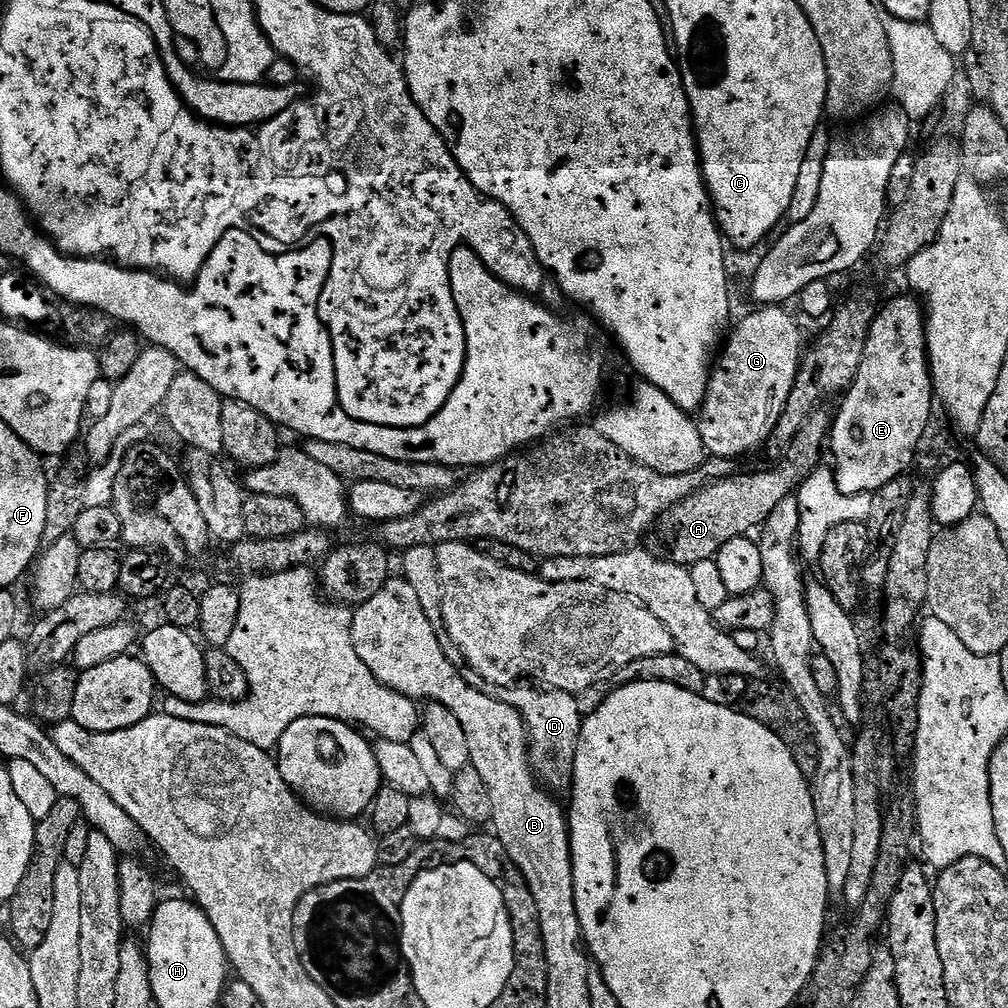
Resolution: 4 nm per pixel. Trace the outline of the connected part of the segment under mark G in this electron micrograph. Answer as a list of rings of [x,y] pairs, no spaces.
[[[784,306],[757,307],[757,312],[750,313],[737,328],[735,325],[727,333],[726,343],[708,377],[708,389],[704,391],[704,402],[698,413],[700,437],[709,457],[721,456],[731,460],[744,458],[747,452],[755,448],[763,449],[768,443],[768,437],[778,426],[796,381],[802,355],[800,328],[786,309]]]

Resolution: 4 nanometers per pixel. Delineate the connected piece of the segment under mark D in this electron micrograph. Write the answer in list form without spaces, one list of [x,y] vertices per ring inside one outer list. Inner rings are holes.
[[[494,684],[490,691],[494,698],[520,711],[524,729],[528,732],[528,763],[531,764],[537,781],[553,794],[567,793],[572,786],[574,758],[582,723],[582,711],[580,712],[580,704],[576,701],[579,699],[571,692],[541,690],[536,686]]]

